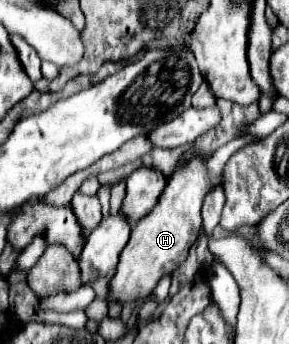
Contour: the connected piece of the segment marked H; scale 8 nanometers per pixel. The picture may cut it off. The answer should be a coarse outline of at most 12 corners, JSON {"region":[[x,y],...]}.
{"region":[[204,159],[170,175],[132,227],[108,301],[148,297],[188,257],[204,195]]}

